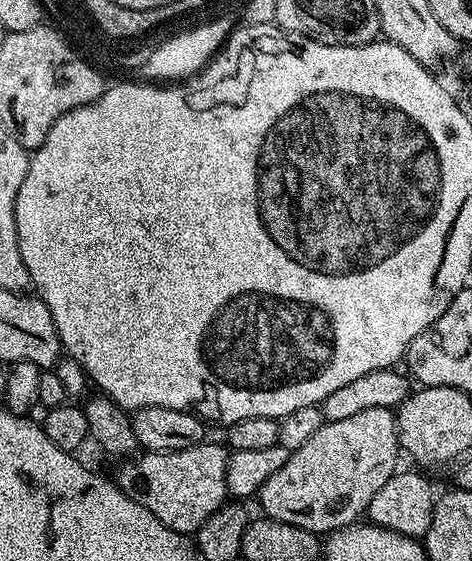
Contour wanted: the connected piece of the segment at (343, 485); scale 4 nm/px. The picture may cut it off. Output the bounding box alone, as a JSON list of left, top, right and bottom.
[257,408,401,536]

